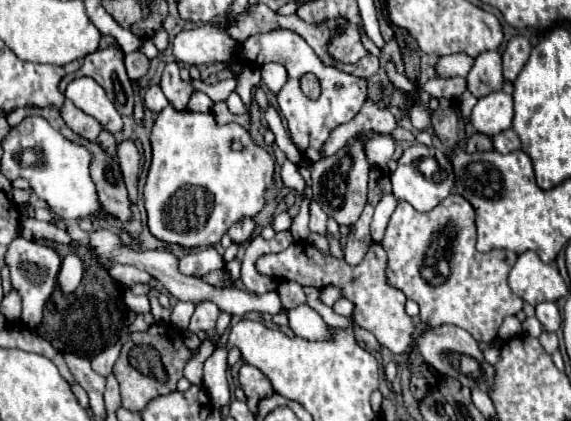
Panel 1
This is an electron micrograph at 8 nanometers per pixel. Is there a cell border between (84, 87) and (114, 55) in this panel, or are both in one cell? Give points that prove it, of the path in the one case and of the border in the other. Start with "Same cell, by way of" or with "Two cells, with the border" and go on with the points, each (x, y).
Two cells, with the border (65, 92), (65, 88), (74, 79), (92, 77), (104, 89), (108, 99), (114, 104), (116, 111), (123, 116)

